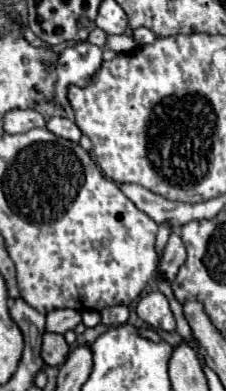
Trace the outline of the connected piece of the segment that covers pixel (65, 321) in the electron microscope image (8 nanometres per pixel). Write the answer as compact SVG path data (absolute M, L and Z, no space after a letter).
M53 310L47 314L47 332L59 332L65 334L67 330L73 330L81 322L79 310Z

